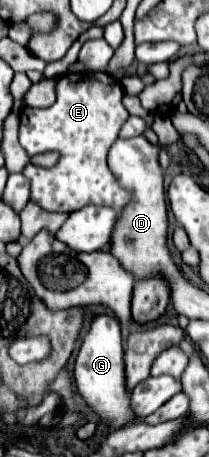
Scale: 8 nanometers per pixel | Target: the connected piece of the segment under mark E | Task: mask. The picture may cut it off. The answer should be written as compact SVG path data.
M82 71L66 73L56 79L56 101L44 109L24 107L20 113L20 145L32 157L44 149L60 151L60 161L52 169L26 165L22 175L30 181L30 201L46 211L72 213L86 205L106 205L120 209L130 201L130 195L112 177L106 155L118 139L128 111L122 105L122 85L108 73Z

